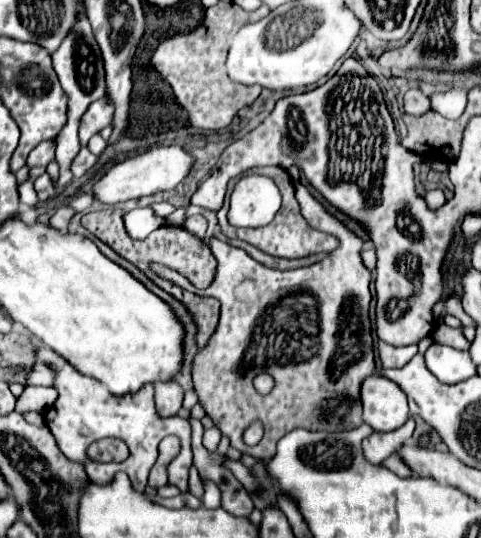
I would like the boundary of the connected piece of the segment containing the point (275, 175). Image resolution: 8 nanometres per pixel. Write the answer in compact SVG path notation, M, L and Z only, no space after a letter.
M254 168L252 172L254 174L266 174L266 176L270 176L276 182L278 190L282 192L282 208L278 210L276 218L268 226L262 226L262 228L234 228L234 226L228 226L224 216L220 216L222 232L228 238L248 240L252 246L264 250L270 256L278 256L278 258L304 258L304 256L318 254L318 252L332 252L338 246L338 240L334 236L310 228L308 222L302 218L300 206L298 206L298 202L294 198L294 186L292 186L286 170L282 170L282 168Z

